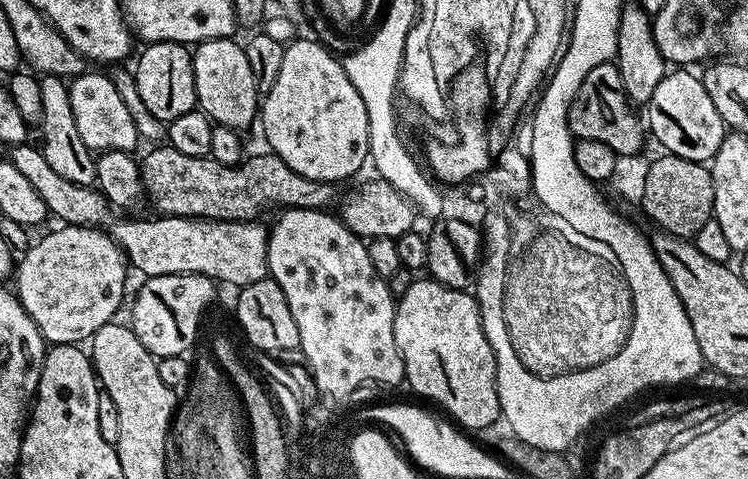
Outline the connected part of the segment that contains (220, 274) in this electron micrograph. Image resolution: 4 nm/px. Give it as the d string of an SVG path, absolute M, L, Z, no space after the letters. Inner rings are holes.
M35 143L17 144L11 149L10 162L38 190L45 209L57 216L61 225L88 227L107 232L123 249L127 263L141 272L141 277L181 276L189 272L208 276L213 282L243 286L265 279L268 271L268 234L260 222L250 220L199 220L193 216L161 216L156 220L119 220L99 188L62 178L46 162ZM116 215L116 216L115 216ZM221 280L221 281L220 281Z

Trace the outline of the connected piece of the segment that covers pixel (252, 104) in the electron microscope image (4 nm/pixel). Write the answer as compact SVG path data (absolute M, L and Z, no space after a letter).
M214 38L204 40L191 49L192 65L194 66L194 86L199 111L203 112L213 125L221 124L227 128L244 130L248 123L255 121L262 103L262 93L256 88L254 73L250 70L250 61L246 59L243 43L232 38Z

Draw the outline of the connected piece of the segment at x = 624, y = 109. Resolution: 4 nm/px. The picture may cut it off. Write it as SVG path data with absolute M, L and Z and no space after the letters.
M615 63L594 66L594 70L586 74L582 86L578 86L578 94L574 94L568 111L568 129L576 140L606 142L606 146L610 146L617 157L632 156L643 146L644 136L646 140L645 125L641 117L640 120L636 117L635 111L637 109L622 86L622 74L616 69Z

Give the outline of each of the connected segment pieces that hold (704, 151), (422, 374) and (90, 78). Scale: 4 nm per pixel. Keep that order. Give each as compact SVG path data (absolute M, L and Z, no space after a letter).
M672 70L658 82L654 94L649 98L646 111L646 128L652 136L661 144L665 153L698 160L711 161L716 155L718 146L722 146L726 135L724 119L718 114L714 102L710 102L710 94L706 94L706 86L699 75L692 70Z
M431 278L416 280L404 293L399 293L394 314L394 342L402 354L404 379L420 396L441 404L461 429L488 428L501 419L500 399L496 385L494 350L484 333L480 303L471 291L451 288Z
M85 70L79 76L71 77L68 93L78 134L82 134L82 142L86 142L93 153L110 150L132 152L135 149L138 143L136 123L134 118L130 118L130 110L126 110L126 102L122 102L122 94L118 94L111 75Z

